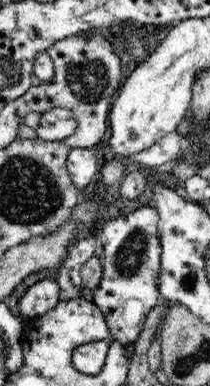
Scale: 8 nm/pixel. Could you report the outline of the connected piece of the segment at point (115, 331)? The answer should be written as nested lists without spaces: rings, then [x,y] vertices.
[[[145,205],[127,216],[119,216],[106,222],[98,234],[99,242],[103,245],[103,276],[99,287],[94,291],[92,301],[105,315],[111,333],[111,338],[107,338],[109,342],[115,339],[121,346],[133,343],[143,328],[147,313],[157,304],[157,299],[161,295],[159,278],[162,246],[158,235],[159,220],[157,210]]]

